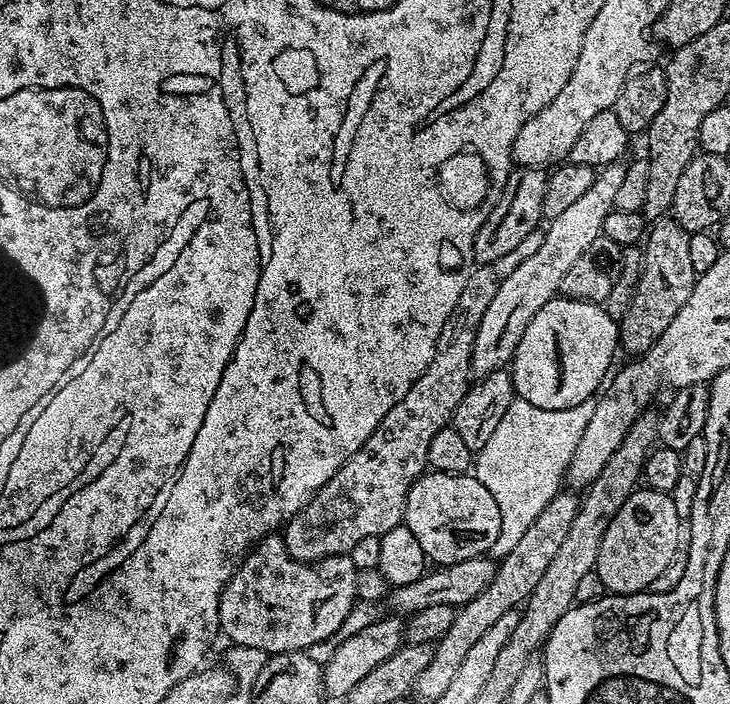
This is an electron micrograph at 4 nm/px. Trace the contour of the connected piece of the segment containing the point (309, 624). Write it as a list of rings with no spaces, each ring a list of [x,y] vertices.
[[[273,534],[271,536],[264,536],[262,539],[252,545],[251,552],[240,561],[240,565],[236,567],[236,572],[228,581],[220,595],[220,605],[218,606],[218,614],[220,615],[220,632],[223,635],[228,635],[233,645],[241,644],[242,646],[254,646],[254,650],[262,650],[269,654],[277,652],[303,652],[305,650],[312,650],[315,644],[320,644],[323,640],[328,640],[344,623],[348,620],[348,615],[352,612],[352,607],[358,604],[356,598],[356,567],[352,561],[351,555],[345,554],[342,556],[328,556],[324,560],[295,560],[290,554],[290,550],[286,550],[286,542],[283,535]]]

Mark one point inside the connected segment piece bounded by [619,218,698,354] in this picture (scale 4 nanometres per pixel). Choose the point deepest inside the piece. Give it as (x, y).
(667, 278)

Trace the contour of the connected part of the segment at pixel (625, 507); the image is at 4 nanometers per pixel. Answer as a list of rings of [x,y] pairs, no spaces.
[[[647,486],[632,492],[630,498],[622,502],[622,510],[614,514],[614,522],[610,522],[606,538],[602,538],[602,546],[598,550],[595,571],[605,589],[618,596],[629,596],[651,589],[654,578],[658,578],[658,574],[662,574],[662,570],[666,570],[666,566],[670,566],[672,559],[681,551],[680,528],[682,532],[682,521],[678,518],[678,510],[674,510],[674,502],[669,493],[659,492]]]

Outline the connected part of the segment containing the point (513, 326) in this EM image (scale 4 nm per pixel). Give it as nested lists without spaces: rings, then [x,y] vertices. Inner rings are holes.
[[[620,166],[599,169],[590,190],[586,190],[586,194],[582,194],[582,198],[572,203],[563,214],[558,214],[558,218],[547,221],[538,251],[530,254],[530,258],[526,258],[526,262],[517,266],[507,276],[506,282],[498,286],[490,306],[486,306],[486,314],[482,314],[482,322],[478,322],[472,351],[473,377],[485,377],[492,371],[507,369],[511,365],[518,342],[522,342],[522,334],[526,334],[526,326],[530,326],[530,318],[534,318],[546,302],[556,299],[562,278],[570,274],[570,266],[574,266],[574,262],[578,262],[578,258],[582,258],[582,254],[586,254],[586,250],[601,239],[602,222],[606,214],[612,212],[614,193],[622,186],[623,173],[624,168]]]

